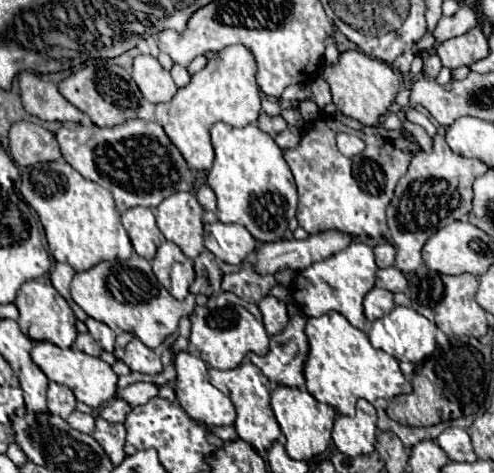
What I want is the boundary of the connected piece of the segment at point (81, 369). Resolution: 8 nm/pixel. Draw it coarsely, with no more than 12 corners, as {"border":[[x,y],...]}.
{"border":[[36,342],[32,360],[80,402],[100,408],[118,376],[102,358]]}

